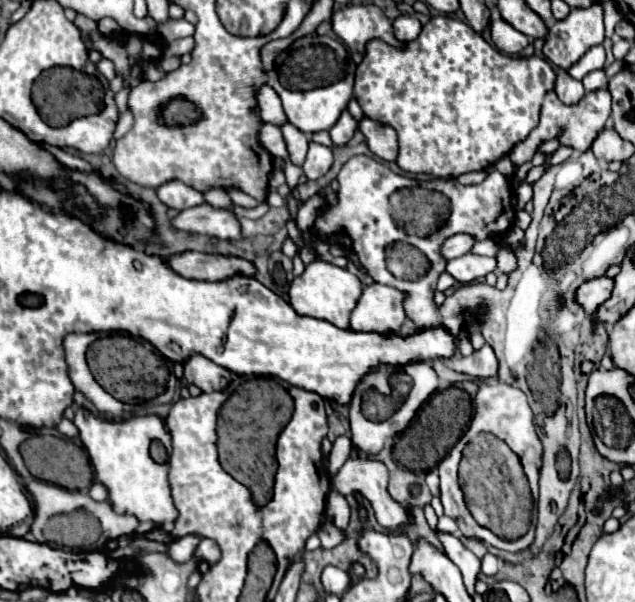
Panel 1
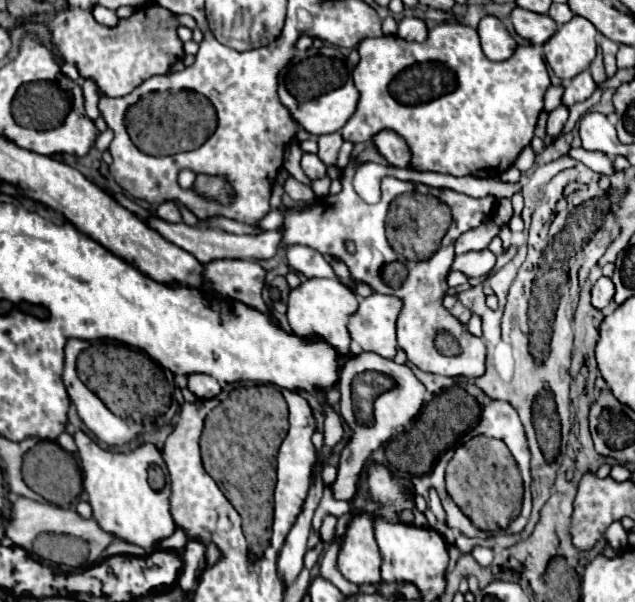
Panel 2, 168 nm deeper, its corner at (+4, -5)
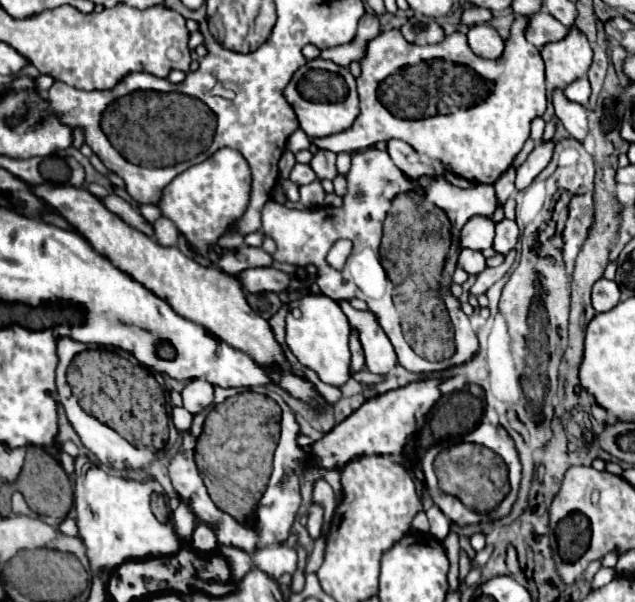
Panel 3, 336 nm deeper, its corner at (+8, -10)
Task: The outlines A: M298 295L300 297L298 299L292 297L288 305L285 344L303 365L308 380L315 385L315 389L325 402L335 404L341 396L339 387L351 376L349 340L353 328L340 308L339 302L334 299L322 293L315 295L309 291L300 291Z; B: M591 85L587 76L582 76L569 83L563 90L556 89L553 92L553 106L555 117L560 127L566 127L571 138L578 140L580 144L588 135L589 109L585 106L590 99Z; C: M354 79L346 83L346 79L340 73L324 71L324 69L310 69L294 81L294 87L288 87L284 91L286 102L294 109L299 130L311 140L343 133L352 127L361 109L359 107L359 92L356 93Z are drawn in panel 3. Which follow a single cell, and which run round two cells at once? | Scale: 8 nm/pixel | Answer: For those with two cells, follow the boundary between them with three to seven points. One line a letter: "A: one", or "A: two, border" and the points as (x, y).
A: two, border (303, 368), (309, 367), (324, 382), (338, 388)
B: two, border (562, 90), (561, 92), (568, 99), (584, 106)
C: one

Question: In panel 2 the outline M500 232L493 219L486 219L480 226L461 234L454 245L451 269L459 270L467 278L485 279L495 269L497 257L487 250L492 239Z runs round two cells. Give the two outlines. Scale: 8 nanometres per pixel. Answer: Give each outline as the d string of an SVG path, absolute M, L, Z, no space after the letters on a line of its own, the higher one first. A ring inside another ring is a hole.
M486 219L480 226L471 228L471 230L458 237L454 245L454 255L487 249L492 239L499 232L500 229L494 224L493 219Z
M491 250L470 251L454 255L451 269L463 272L467 278L485 279L492 274L496 262L497 257Z

